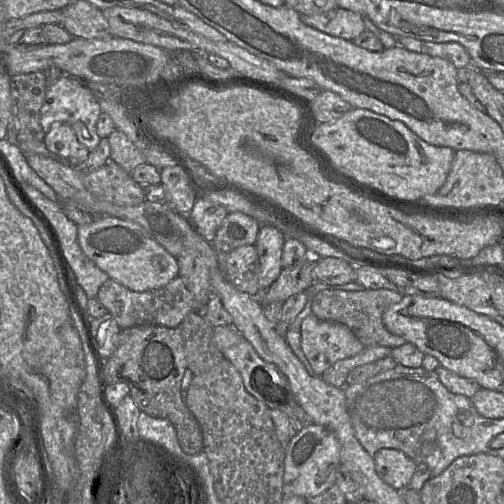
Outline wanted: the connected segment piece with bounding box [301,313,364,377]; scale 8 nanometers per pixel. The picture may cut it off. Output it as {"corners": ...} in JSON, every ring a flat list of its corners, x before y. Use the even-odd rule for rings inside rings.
{"corners":[[311,313,303,319,301,324,301,348,315,376,321,377,335,362,357,355,364,349,364,346,345,325,321,320]]}

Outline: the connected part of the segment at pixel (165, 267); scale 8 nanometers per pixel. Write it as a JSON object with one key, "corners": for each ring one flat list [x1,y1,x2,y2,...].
{"corners":[[97,216,92,223,78,226,78,243,84,254,110,279,134,292,161,288,179,275,177,258,130,220]]}

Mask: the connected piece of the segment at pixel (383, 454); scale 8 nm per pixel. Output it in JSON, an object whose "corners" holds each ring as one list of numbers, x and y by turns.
{"corners":[[384,448,374,455,375,469,379,477,396,490,404,490,412,479,417,464,404,452]]}

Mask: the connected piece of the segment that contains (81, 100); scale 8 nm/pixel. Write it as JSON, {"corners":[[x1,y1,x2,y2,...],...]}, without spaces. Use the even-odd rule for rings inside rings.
{"corners":[[63,74,46,90,44,103,40,112,40,124,45,134,49,132,55,122,70,125,73,128,78,141,91,151,98,146,100,141,96,125,101,113,99,101,85,85,85,82]]}

